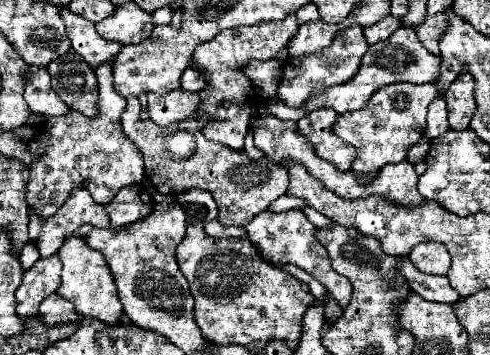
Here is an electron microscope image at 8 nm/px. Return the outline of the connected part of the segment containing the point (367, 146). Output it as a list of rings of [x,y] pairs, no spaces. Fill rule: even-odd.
[[[393,83],[375,91],[371,101],[361,111],[351,111],[339,117],[333,131],[357,149],[357,157],[351,165],[355,173],[367,177],[377,175],[377,171],[387,163],[399,163],[405,159],[407,149],[423,137],[427,107],[433,99],[439,97],[435,85],[411,85],[411,83]]]

